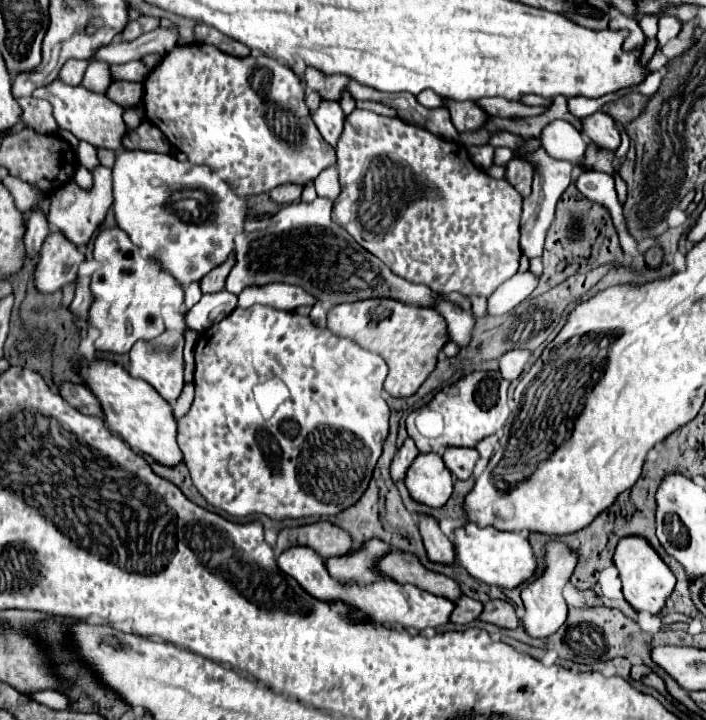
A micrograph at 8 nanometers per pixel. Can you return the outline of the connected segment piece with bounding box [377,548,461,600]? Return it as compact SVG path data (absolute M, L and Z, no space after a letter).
M393 548L387 556L383 556L379 560L377 568L379 568L379 572L383 572L383 576L389 576L391 580L395 580L399 584L413 584L425 592L443 596L447 600L457 600L461 596L461 590L455 580L451 580L443 574L429 572L415 554Z

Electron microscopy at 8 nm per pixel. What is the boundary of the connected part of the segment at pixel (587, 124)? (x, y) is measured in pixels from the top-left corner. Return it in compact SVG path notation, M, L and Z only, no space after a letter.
M597 112L589 118L583 118L583 132L601 148L607 148L607 150L617 150L619 142L621 142L621 136L619 136L619 130L615 128L615 122L609 114L603 114L603 112Z

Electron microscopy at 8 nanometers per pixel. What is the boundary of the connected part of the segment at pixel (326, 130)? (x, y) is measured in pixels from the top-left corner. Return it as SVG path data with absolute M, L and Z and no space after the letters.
M323 100L319 110L313 116L313 122L315 122L317 130L321 132L321 136L325 138L325 142L335 148L337 140L343 132L343 122L345 122L345 114L343 114L341 106L337 102Z

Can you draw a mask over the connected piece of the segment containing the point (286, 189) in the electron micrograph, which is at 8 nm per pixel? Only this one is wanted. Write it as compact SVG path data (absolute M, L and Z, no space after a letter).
M285 184L285 186L279 186L271 192L271 198L279 204L289 204L289 202L295 202L301 198L301 192L303 192L303 186L301 184Z

